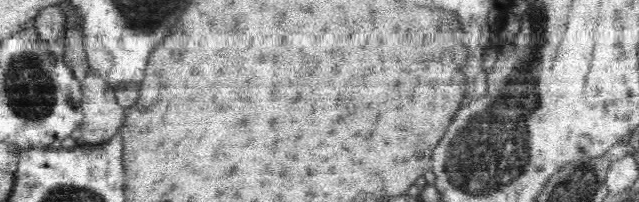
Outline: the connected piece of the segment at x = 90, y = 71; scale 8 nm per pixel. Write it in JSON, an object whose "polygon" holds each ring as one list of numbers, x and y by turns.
{"polygon":[[88,66,81,82,80,142,107,141,121,127,125,107,121,107,115,99,115,87,101,77,96,69]]}

